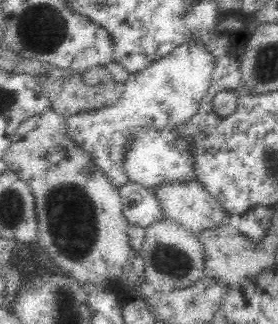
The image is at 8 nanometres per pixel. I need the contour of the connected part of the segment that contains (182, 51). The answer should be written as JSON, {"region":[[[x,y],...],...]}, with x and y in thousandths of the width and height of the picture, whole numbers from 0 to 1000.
{"region":[[[698,120],[647,136],[594,179],[464,231],[439,262],[432,302],[399,327],[241,355],[245,423],[313,466],[342,509],[385,540],[385,552],[428,580],[464,559],[439,500],[478,414],[514,395],[622,401],[629,389],[680,377],[712,349],[723,312],[752,278],[770,210],[773,182],[741,142]]]}

